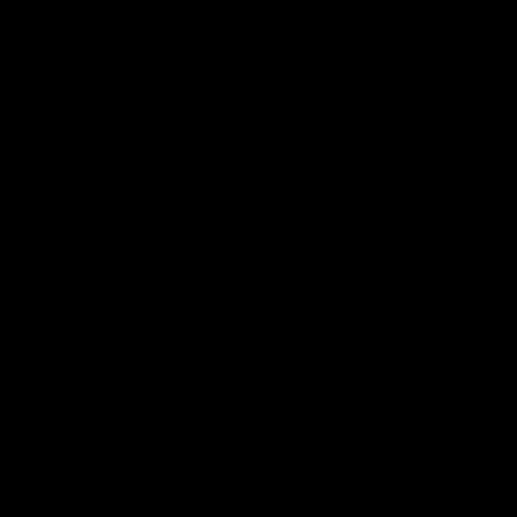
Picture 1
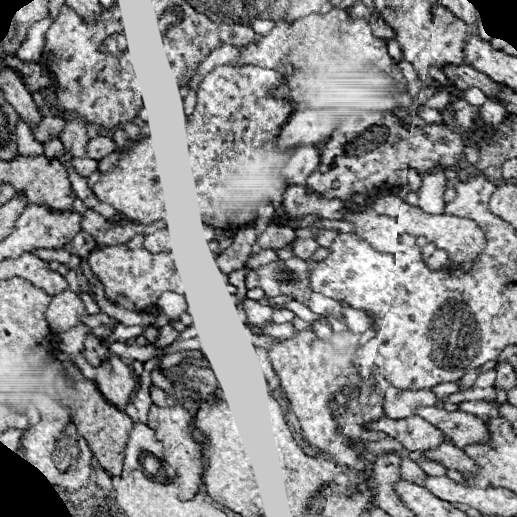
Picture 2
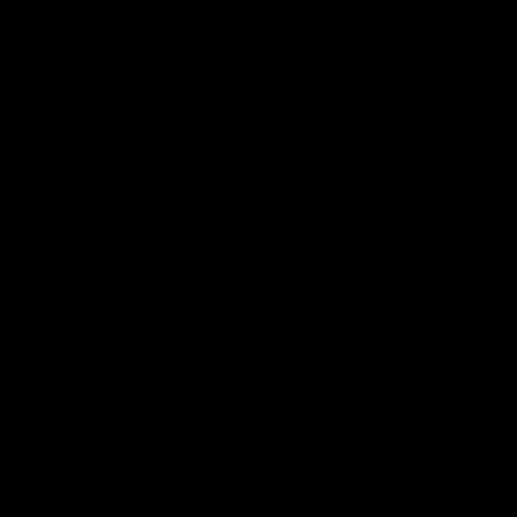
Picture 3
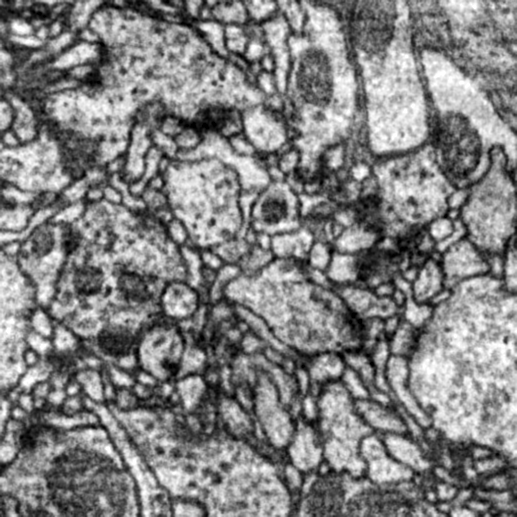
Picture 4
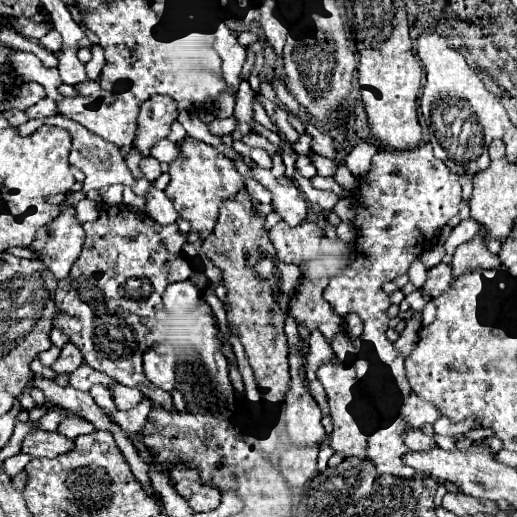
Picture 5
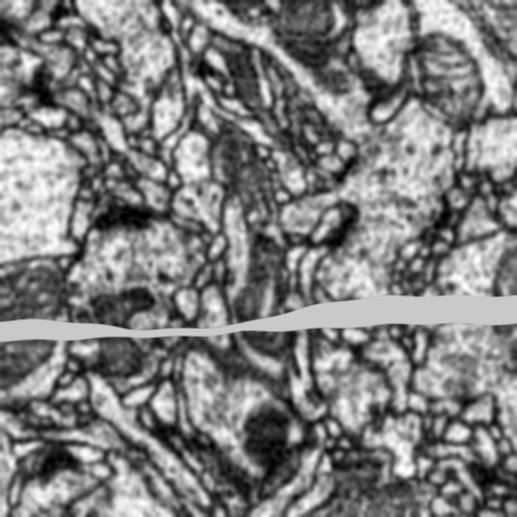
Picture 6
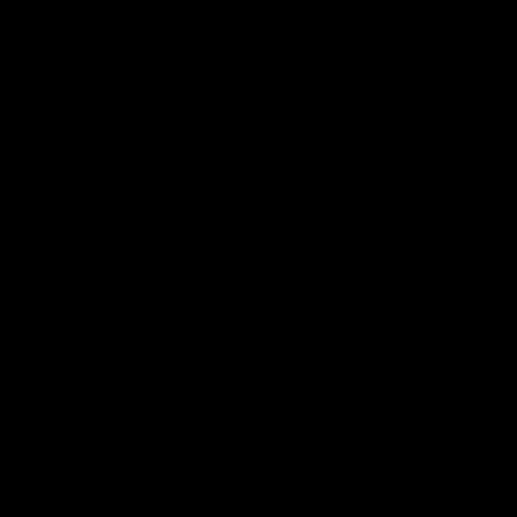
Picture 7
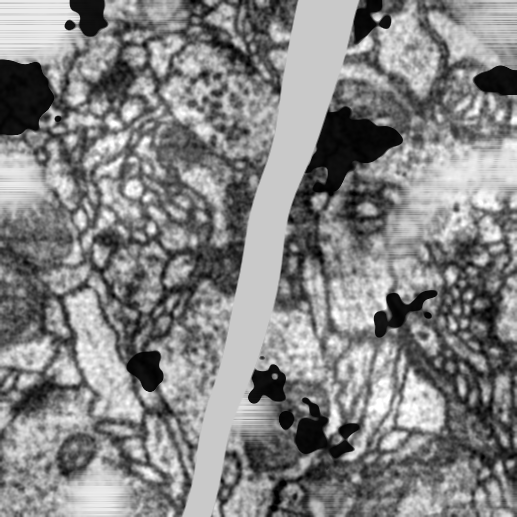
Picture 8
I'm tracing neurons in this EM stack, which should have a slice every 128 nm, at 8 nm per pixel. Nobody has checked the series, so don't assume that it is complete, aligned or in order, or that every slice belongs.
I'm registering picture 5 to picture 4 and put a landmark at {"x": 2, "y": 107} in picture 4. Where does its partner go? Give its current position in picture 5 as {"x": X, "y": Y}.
{"x": 2, "y": 107}

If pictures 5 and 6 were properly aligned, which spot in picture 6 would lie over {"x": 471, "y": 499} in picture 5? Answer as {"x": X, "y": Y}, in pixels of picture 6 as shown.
{"x": 466, "y": 499}

